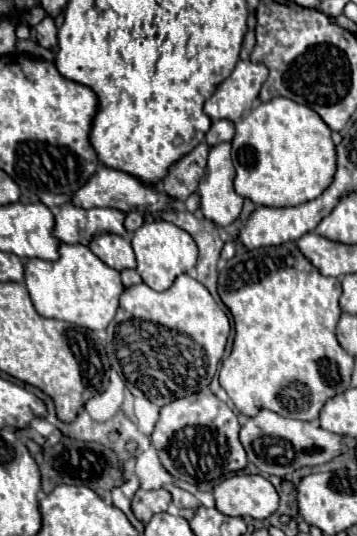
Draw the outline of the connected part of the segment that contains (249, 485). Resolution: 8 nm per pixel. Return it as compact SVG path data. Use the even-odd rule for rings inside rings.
M237 474L213 488L217 510L227 516L265 520L279 508L275 486L261 474Z

